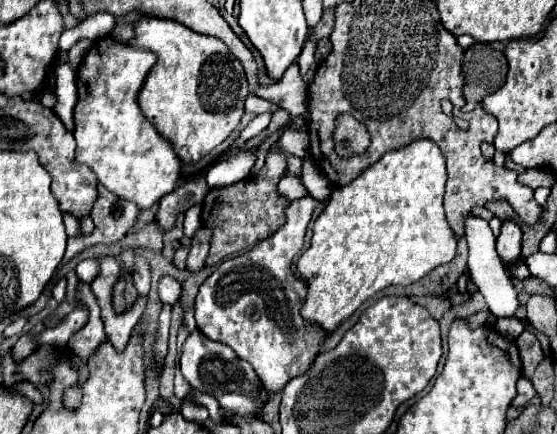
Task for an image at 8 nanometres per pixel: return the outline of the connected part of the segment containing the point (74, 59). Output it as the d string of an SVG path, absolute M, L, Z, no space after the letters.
M80 40L78 44L74 44L74 46L68 50L68 62L72 64L72 68L78 68L78 66L82 64L84 54L86 54L86 50L88 50L90 46L92 46L90 40Z

